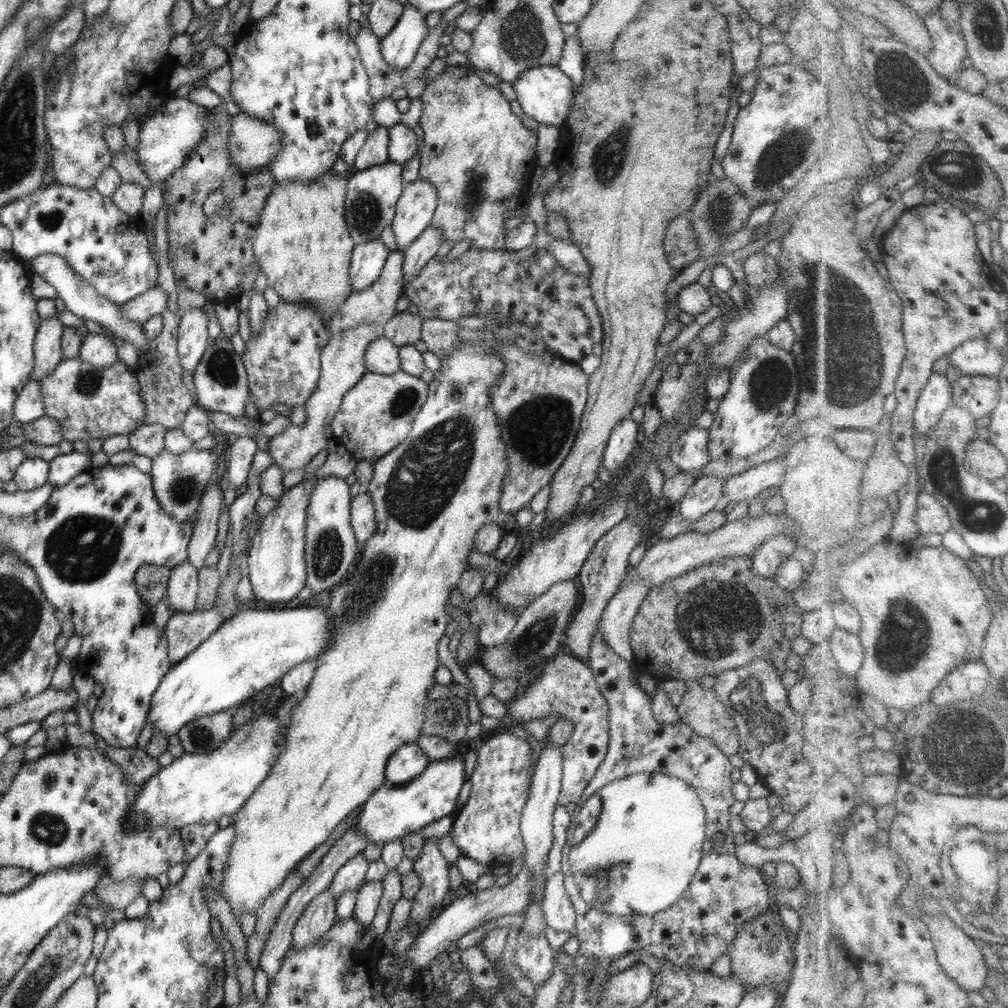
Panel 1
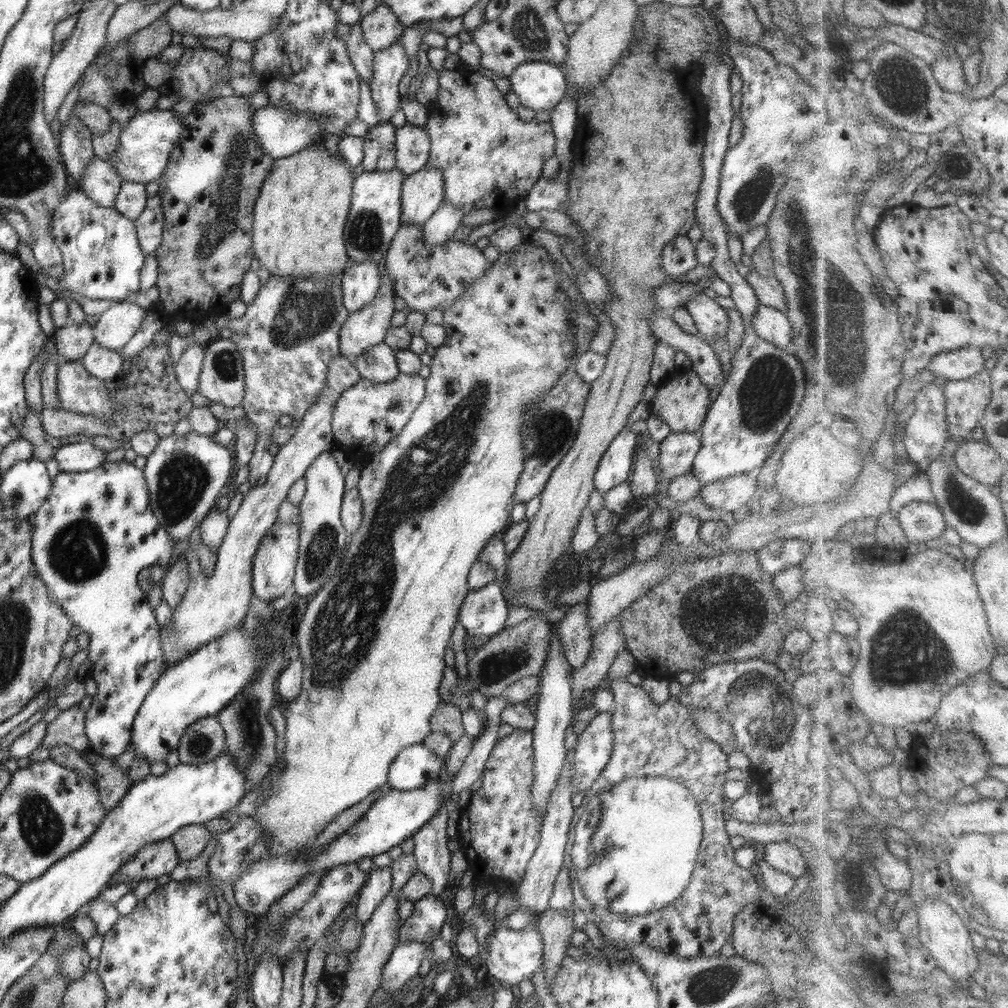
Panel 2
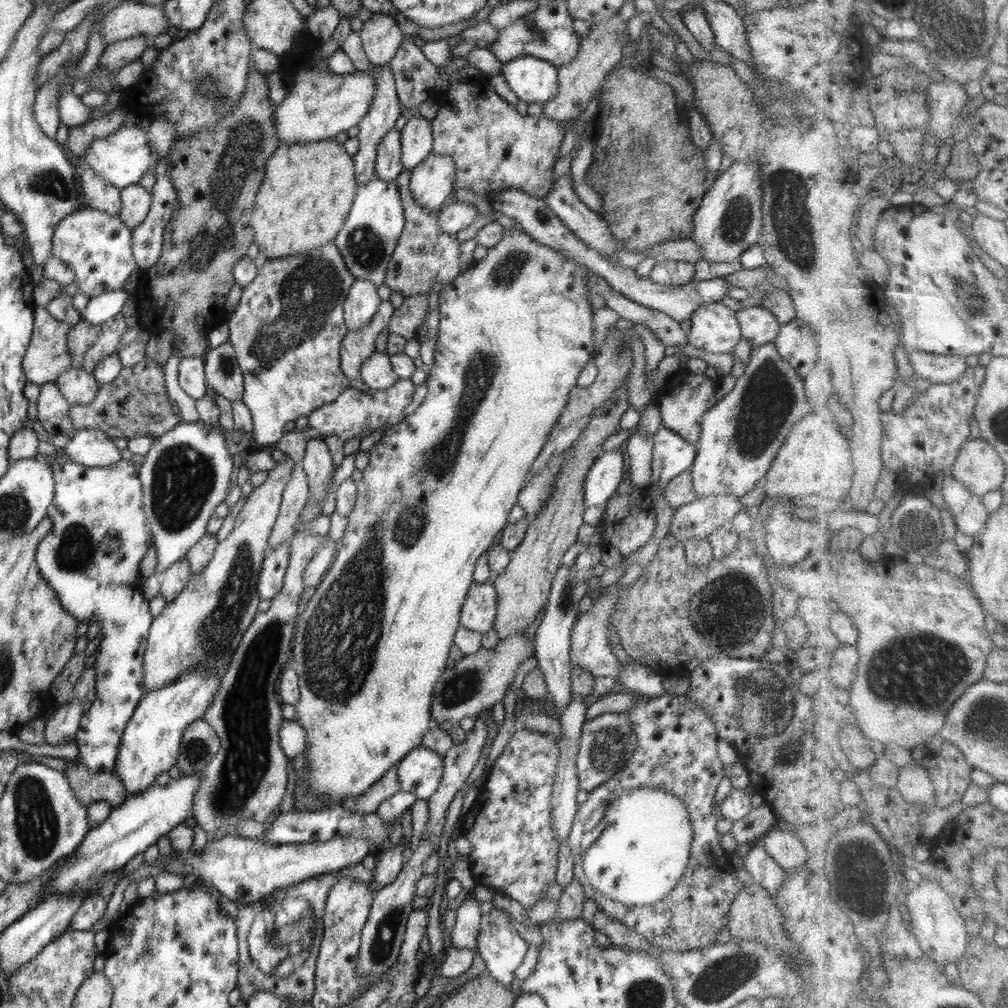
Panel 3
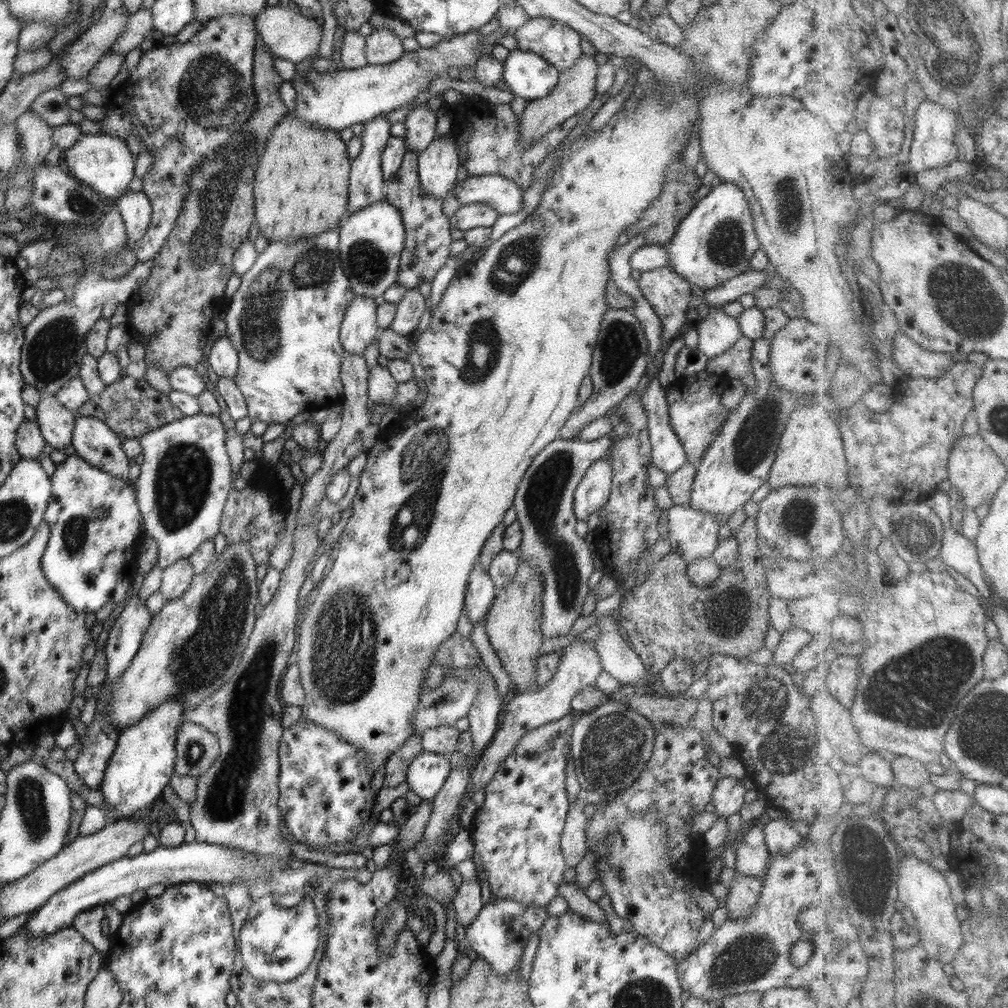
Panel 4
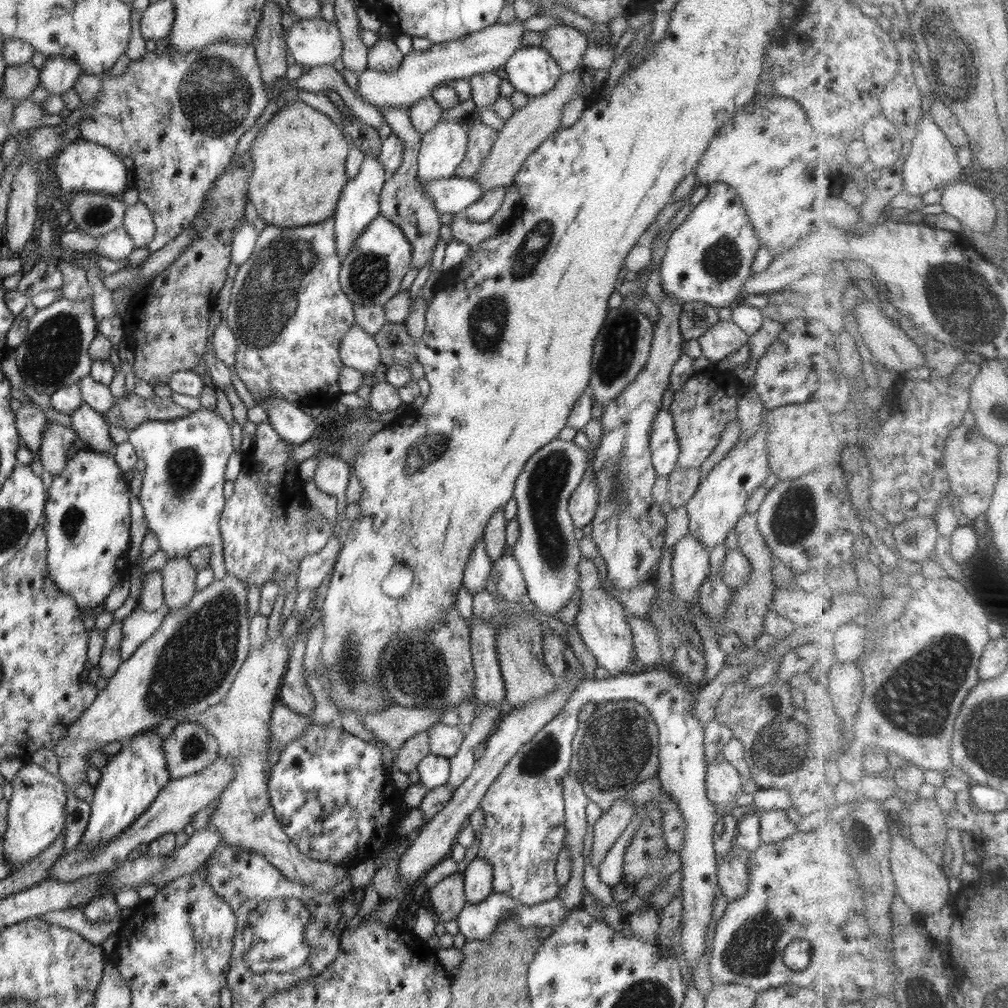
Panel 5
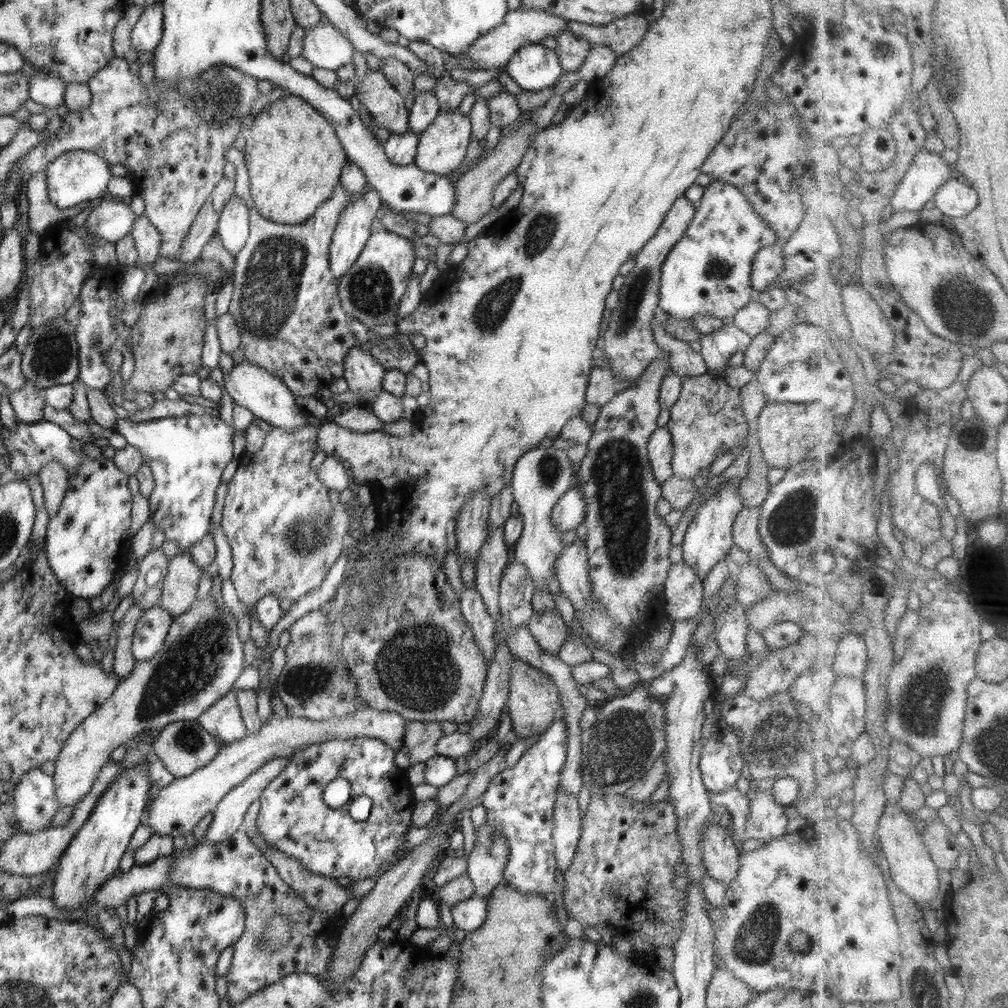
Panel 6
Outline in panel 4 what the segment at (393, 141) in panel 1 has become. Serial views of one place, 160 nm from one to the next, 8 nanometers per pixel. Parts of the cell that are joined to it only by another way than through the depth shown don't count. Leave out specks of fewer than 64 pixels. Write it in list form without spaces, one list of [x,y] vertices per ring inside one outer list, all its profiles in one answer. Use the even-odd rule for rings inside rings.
[[[420,104],[412,108],[406,116],[406,136],[408,149],[414,152],[424,150],[438,135],[436,134],[437,114],[428,108],[428,104]]]

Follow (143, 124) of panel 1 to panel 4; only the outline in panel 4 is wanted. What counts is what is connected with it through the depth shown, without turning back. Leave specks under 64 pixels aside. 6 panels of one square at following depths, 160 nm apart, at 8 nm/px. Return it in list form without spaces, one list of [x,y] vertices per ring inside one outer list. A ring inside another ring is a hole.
[[[82,133],[78,142],[62,154],[63,165],[78,183],[115,200],[128,192],[128,186],[135,178],[135,160],[126,146],[126,141],[122,142],[109,134]]]

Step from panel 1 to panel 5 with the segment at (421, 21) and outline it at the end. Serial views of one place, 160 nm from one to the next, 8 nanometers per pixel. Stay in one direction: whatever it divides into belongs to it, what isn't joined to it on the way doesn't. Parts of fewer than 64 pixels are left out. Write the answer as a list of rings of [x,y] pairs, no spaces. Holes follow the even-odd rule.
[[[366,154],[364,162],[359,167],[361,169],[356,177],[350,179],[342,190],[332,216],[336,252],[341,261],[354,248],[357,238],[366,230],[366,227],[379,215],[379,196],[388,178],[378,154]]]

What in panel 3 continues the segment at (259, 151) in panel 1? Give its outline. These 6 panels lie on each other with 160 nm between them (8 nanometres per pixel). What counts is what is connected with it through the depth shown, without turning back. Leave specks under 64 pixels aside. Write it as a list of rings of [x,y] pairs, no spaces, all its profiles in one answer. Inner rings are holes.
[[[302,69],[291,77],[288,95],[276,106],[274,117],[280,143],[309,143],[334,139],[340,132],[357,126],[368,113],[374,99],[376,84],[370,71],[352,74],[318,72],[318,69]]]

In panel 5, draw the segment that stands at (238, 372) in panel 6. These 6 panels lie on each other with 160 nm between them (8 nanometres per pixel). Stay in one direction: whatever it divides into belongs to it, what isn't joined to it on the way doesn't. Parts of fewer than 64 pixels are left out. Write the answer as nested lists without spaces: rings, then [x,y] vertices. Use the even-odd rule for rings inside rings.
[[[266,397],[262,405],[266,409],[267,421],[278,436],[293,445],[302,444],[319,430],[310,412],[296,403],[282,397]]]

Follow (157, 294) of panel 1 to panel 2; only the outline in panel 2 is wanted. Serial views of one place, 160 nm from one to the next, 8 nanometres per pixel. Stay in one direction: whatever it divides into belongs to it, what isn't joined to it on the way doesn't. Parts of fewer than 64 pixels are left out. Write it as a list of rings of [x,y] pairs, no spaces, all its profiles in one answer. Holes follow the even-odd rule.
[[[116,303],[98,316],[98,323],[93,329],[95,343],[120,353],[142,326],[147,312],[148,309],[142,309],[135,303]]]

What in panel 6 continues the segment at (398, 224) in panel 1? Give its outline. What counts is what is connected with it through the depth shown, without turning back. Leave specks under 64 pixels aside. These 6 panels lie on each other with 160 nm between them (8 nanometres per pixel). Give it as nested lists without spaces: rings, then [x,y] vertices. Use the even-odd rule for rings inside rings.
[[[457,110],[441,111],[434,123],[419,134],[417,153],[413,163],[422,172],[448,176],[466,161],[467,148],[471,139],[471,123],[468,116],[460,114]]]

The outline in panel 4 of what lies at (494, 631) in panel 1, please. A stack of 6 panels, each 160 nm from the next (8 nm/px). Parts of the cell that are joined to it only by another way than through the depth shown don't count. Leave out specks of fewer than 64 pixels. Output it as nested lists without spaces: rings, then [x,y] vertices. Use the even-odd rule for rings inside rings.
[[[477,563],[470,573],[464,606],[464,612],[471,618],[473,624],[484,621],[497,596],[496,589],[490,575]]]

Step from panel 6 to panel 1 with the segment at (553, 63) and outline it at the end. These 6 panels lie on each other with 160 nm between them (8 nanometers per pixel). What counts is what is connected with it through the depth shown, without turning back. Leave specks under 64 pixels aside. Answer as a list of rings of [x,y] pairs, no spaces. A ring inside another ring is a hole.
[[[538,66],[522,72],[513,84],[516,100],[524,113],[543,125],[562,128],[570,114],[574,100],[574,85],[570,77],[560,71],[557,66]]]

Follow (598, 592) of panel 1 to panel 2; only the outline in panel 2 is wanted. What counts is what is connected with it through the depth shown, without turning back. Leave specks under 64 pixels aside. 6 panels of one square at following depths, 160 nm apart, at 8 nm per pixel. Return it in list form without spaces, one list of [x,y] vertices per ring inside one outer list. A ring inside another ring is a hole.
[[[588,600],[572,606],[565,617],[558,622],[558,632],[564,656],[572,670],[580,669],[586,663],[591,652],[592,636],[587,614]]]

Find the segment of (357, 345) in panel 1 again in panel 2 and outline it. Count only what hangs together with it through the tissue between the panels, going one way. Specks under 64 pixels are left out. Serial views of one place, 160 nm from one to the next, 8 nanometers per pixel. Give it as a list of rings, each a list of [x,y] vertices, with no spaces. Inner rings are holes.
[[[337,354],[328,363],[326,386],[318,400],[310,405],[308,412],[299,420],[294,436],[286,444],[280,445],[267,474],[266,483],[252,487],[243,496],[241,507],[229,522],[227,534],[216,553],[216,564],[210,574],[202,573],[196,549],[180,551],[180,556],[188,564],[189,586],[182,598],[182,604],[173,608],[171,623],[161,628],[161,649],[166,668],[177,664],[185,656],[194,653],[203,644],[224,636],[231,628],[241,626],[250,610],[253,598],[252,561],[272,526],[277,522],[279,506],[287,499],[290,487],[305,475],[306,469],[320,453],[332,451],[335,438],[332,434],[332,413],[342,392],[354,386],[361,376],[358,369],[347,358]]]

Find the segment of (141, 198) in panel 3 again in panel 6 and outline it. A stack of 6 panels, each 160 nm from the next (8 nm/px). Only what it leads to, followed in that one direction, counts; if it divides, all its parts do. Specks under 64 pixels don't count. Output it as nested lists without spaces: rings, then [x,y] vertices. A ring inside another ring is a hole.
[[[143,214],[137,217],[130,236],[135,240],[137,250],[137,262],[144,266],[152,266],[160,258],[161,234],[155,226]]]

